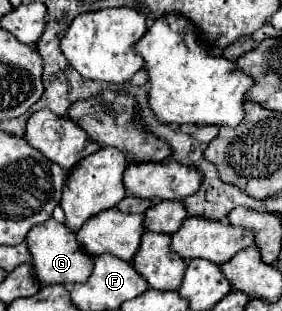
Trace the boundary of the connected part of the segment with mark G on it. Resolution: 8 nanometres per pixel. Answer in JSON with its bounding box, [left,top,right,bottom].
[26,218,94,284]

